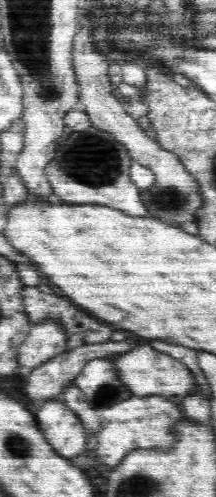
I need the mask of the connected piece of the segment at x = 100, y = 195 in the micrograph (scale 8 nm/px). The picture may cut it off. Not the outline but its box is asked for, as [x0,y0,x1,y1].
[45,127,149,217]

